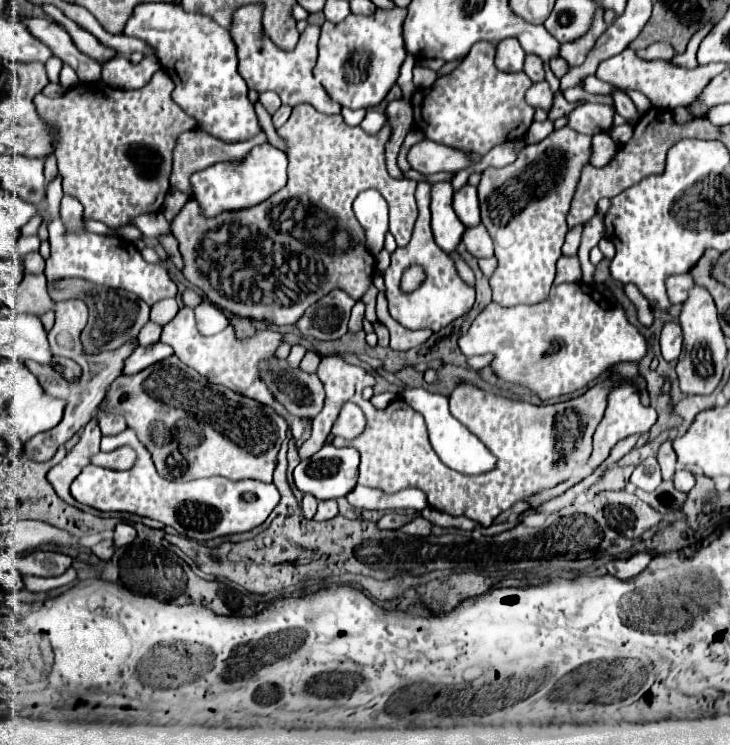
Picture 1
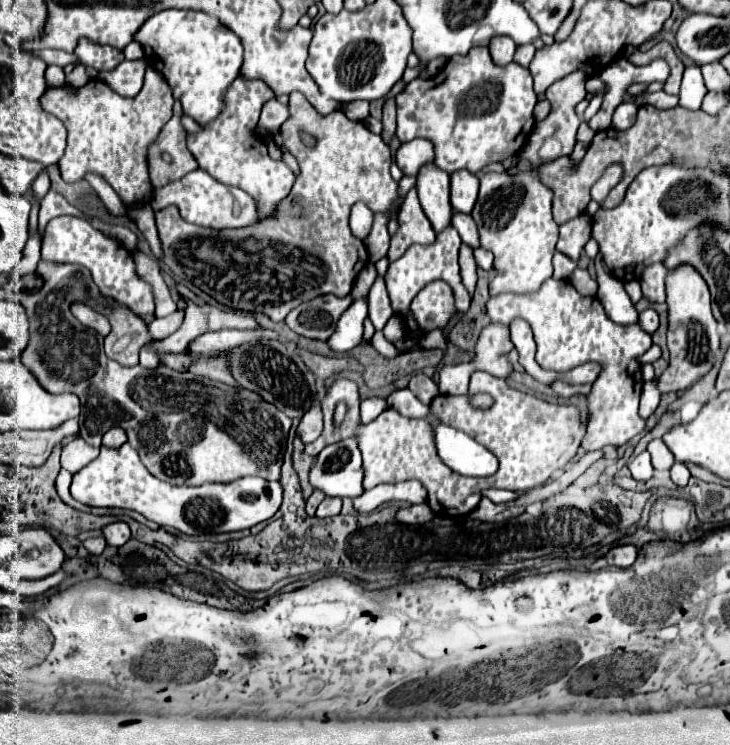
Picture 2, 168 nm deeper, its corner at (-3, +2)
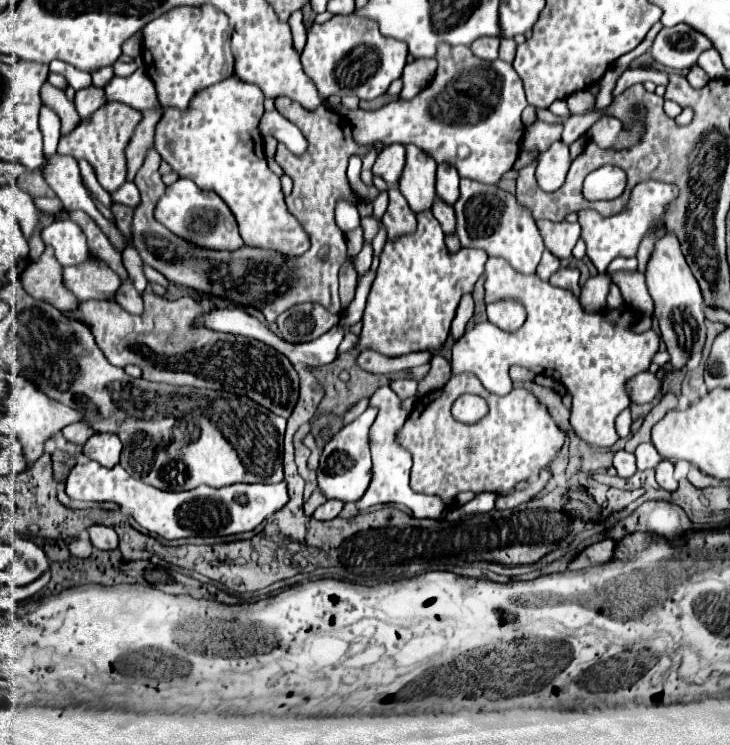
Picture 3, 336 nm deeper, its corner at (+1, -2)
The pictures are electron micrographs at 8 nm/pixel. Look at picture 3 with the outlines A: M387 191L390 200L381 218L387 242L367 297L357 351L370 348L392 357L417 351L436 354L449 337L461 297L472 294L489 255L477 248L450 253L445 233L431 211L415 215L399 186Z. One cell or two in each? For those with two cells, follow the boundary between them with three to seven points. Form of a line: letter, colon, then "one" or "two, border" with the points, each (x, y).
A: two, border (416, 215), (416, 228), (412, 233), (403, 234), (387, 242)

